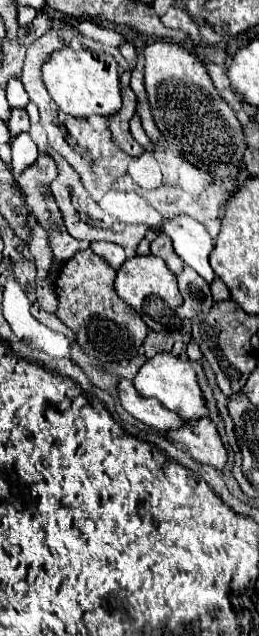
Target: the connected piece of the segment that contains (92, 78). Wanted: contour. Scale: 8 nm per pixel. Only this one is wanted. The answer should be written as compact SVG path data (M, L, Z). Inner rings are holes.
M72 47L52 51L42 65L42 81L56 105L74 117L90 117L94 113L112 115L122 105L118 65L108 53L92 53L88 49L74 51Z

